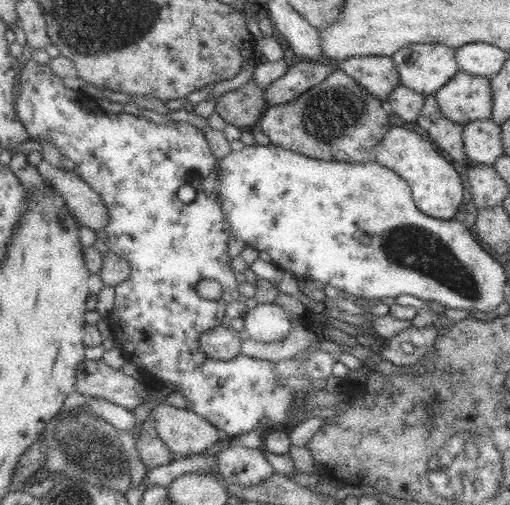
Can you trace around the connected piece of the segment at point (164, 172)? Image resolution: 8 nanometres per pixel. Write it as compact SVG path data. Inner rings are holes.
M32 59L24 65L16 85L20 87L16 113L29 138L40 142L39 137L44 136L52 141L62 155L78 166L79 176L106 205L108 224L103 230L108 235L108 249L130 265L130 276L115 287L114 307L107 317L112 338L127 361L166 384L173 383L174 389L186 397L186 408L206 418L222 432L224 439L255 430L264 416L269 418L269 422L263 432L286 429L291 425L288 419L294 417L296 408L302 408L300 399L304 393L280 383L280 377L274 375L274 362L257 361L255 357L216 361L206 357L199 347L200 334L223 323L226 306L240 296L231 266L232 257L228 255L232 229L219 201L219 159L210 150L203 131L190 123L164 125L130 113L105 113L96 98L66 88L64 81L52 72L48 64L39 65ZM182 185L191 185L196 191L196 198L188 205L182 203L176 194ZM202 279L215 279L222 284L222 297L214 301L200 297L196 284Z

